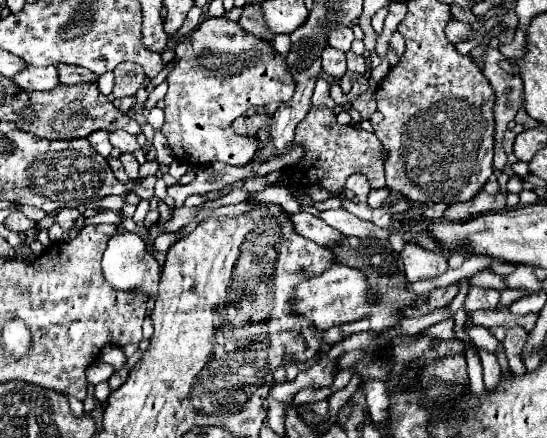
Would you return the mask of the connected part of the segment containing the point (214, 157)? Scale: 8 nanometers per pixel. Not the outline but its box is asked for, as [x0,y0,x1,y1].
[162,16,294,164]

